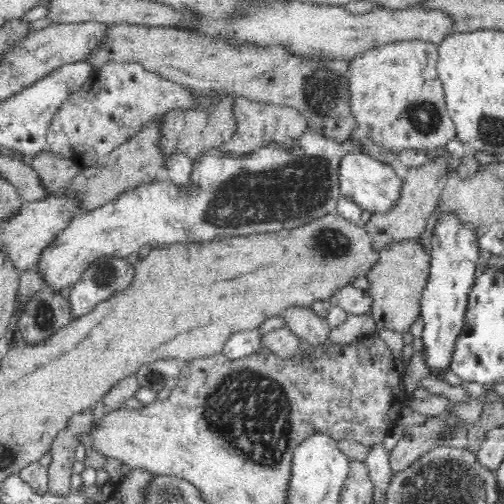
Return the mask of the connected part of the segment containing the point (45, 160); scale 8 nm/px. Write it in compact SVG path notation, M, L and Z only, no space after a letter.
M48 149L37 152L32 160L16 151L12 151L12 156L21 158L24 163L28 162L27 165L37 172L40 182L48 193L66 189L81 169L72 159L59 156Z

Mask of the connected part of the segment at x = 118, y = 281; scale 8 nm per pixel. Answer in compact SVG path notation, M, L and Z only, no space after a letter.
M103 257L84 270L80 281L68 291L73 319L91 314L100 302L107 302L132 283L133 270L125 260Z

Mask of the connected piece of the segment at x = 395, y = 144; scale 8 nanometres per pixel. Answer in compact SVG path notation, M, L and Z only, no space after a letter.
M420 40L395 41L356 56L348 70L352 113L355 114L357 128L381 151L398 153L398 162L407 167L425 164L430 155L444 151L446 144L457 136L446 106L444 87L437 69L438 60L436 45Z

